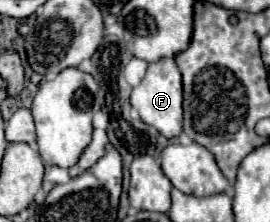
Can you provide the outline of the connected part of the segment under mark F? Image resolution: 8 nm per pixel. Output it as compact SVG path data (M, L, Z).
M162 58L158 62L148 64L148 72L142 82L132 90L130 102L132 108L140 114L140 118L146 124L154 126L160 134L164 134L166 138L180 136L183 122L183 87L182 76L174 58Z

